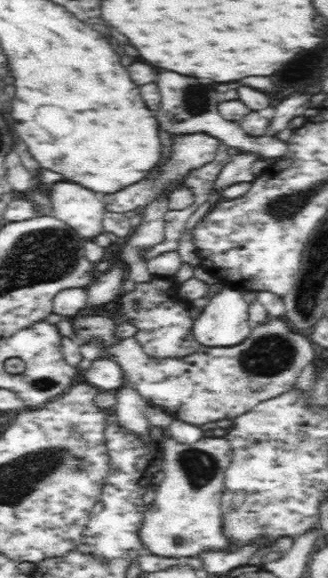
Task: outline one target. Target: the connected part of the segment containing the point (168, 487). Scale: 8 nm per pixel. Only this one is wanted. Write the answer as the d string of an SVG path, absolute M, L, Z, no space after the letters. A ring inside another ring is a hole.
M147 404L144 415L149 418L153 428L153 414L161 414L161 426L158 426L160 434L165 436L161 442L163 454L163 468L165 478L155 487L155 500L152 505L147 505L143 511L143 520L140 520L136 530L136 538L142 544L144 554L158 556L158 558L183 559L198 557L203 552L237 552L239 545L231 543L231 539L223 533L222 510L220 496L224 487L224 472L233 460L233 448L229 441L223 437L203 437L193 444L181 444L171 437L169 426L174 421L173 416L163 407Z

